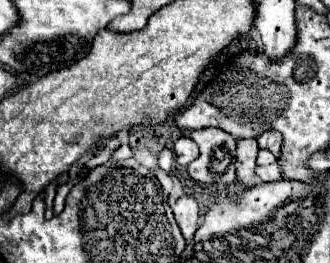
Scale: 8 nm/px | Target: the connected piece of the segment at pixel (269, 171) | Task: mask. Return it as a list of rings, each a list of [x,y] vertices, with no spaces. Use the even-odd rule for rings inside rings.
[[[277,164],[257,166],[257,180],[259,180],[259,182],[271,182],[271,180],[277,180],[277,178],[283,178],[281,168],[279,168]]]

